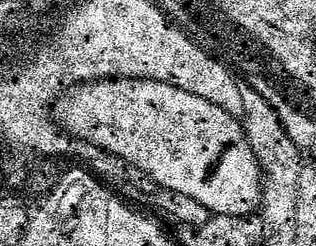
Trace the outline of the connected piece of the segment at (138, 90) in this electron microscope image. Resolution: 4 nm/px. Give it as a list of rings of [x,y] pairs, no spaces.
[[[101,78],[82,82],[68,89],[62,100],[63,130],[117,157],[123,157],[131,166],[150,177],[156,187],[164,186],[164,191],[189,196],[212,215],[246,216],[258,207],[261,201],[259,162],[255,159],[240,119],[217,108],[217,104],[209,104],[209,100],[201,100],[201,96],[185,92],[185,88],[144,78]]]

